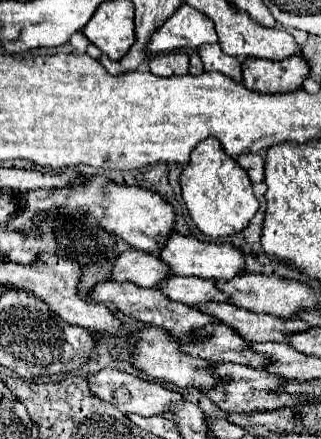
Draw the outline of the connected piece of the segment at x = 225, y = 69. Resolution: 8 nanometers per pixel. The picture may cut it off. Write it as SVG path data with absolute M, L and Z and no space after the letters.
M218 43L214 45L202 45L198 49L198 55L204 63L204 71L218 71L224 73L226 77L234 79L234 81L242 81L242 69L240 69L240 61L236 57L226 55Z

